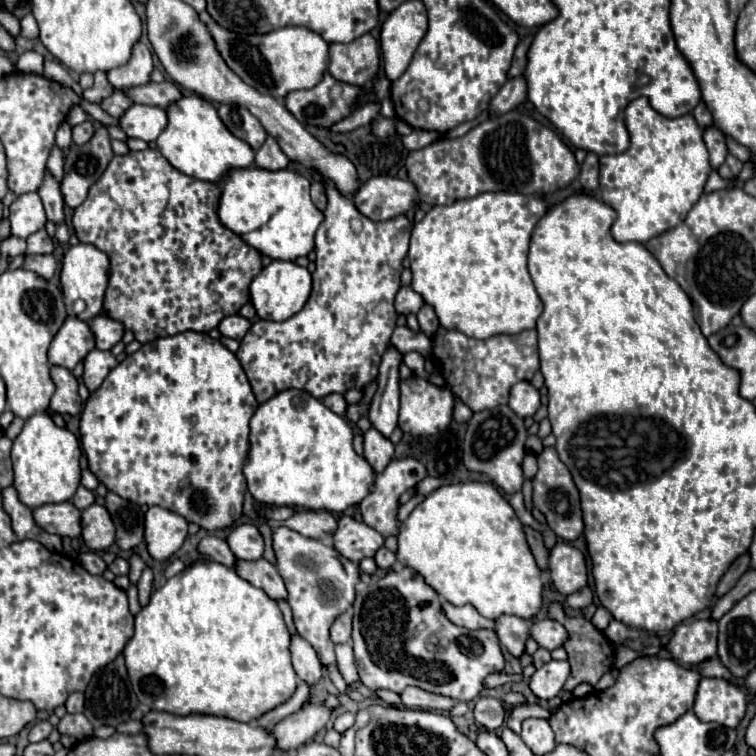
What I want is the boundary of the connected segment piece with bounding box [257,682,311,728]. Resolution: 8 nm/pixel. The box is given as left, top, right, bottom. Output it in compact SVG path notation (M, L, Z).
M299 682L295 694L293 694L287 702L283 702L281 706L277 706L277 708L273 708L271 712L263 714L257 722L259 722L259 726L263 726L263 728L271 728L273 724L277 724L279 720L287 718L289 714L299 712L299 710L301 710L305 704L309 704L309 702L311 702L311 688L309 688L309 684Z

